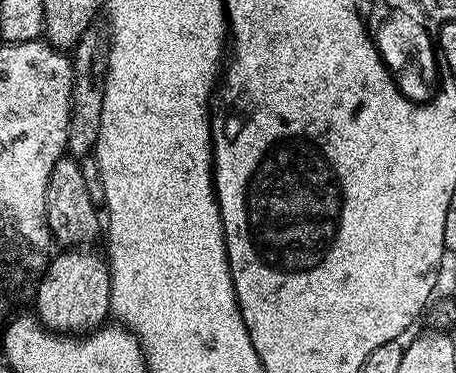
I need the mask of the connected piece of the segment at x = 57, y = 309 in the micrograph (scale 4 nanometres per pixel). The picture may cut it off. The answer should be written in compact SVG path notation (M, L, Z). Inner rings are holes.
M67 248L50 259L47 269L44 270L42 278L39 279L34 291L35 298L34 313L40 322L49 330L60 334L82 336L92 330L99 329L108 321L111 313L111 268L108 259L102 253L94 254L91 248Z

